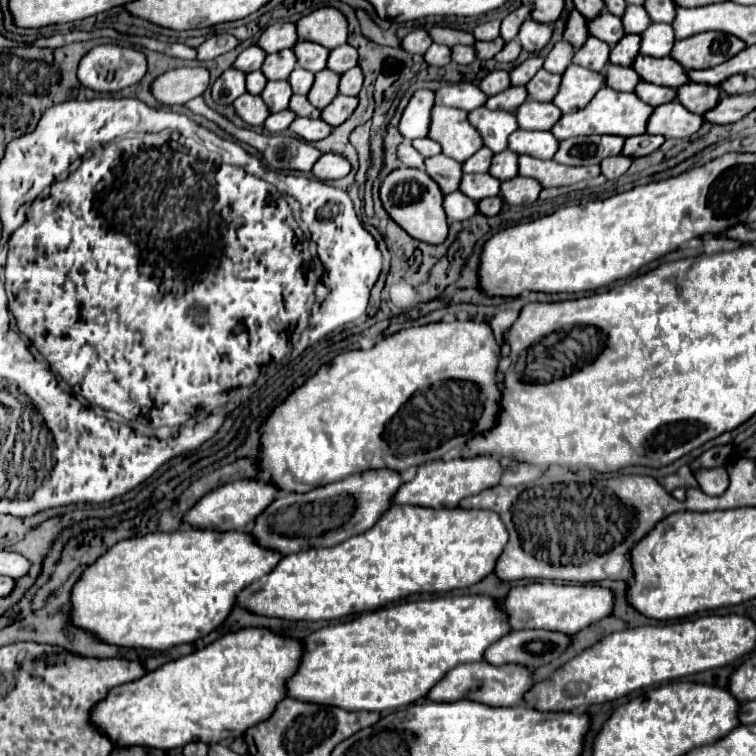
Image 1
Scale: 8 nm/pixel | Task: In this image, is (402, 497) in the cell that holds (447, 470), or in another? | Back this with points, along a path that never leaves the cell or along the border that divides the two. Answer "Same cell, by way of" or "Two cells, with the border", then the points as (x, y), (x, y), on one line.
Same cell, by way of (428, 470), (421, 480), (410, 486)

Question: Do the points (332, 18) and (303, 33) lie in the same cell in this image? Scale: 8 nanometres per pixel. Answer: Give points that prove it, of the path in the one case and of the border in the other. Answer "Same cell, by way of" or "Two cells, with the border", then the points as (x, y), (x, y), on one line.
Same cell, by way of (316, 33), (306, 24)

